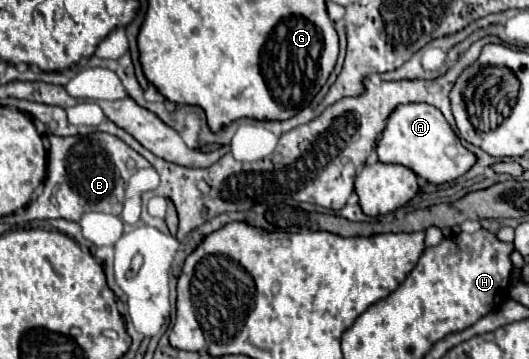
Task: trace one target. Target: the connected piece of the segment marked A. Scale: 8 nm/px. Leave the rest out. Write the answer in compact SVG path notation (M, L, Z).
M425 103L399 105L391 113L375 151L381 163L405 165L417 177L433 185L453 183L455 179L465 175L475 163L475 155L461 145L459 137L455 135L451 125L445 121L443 113L439 109L433 109L433 105L425 105Z

